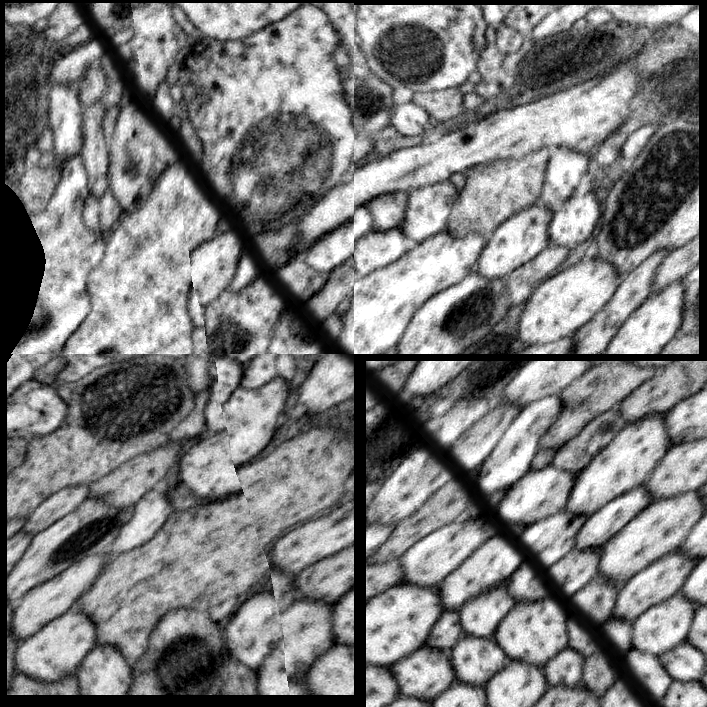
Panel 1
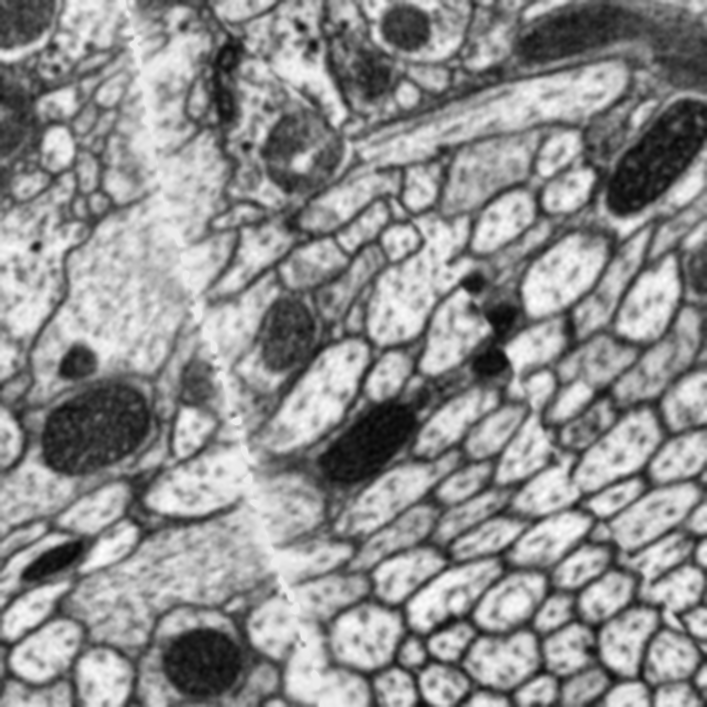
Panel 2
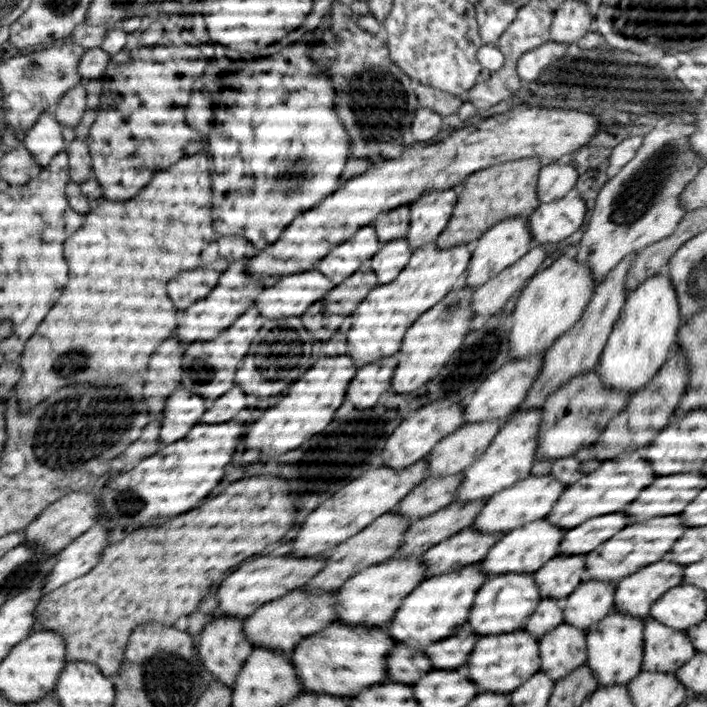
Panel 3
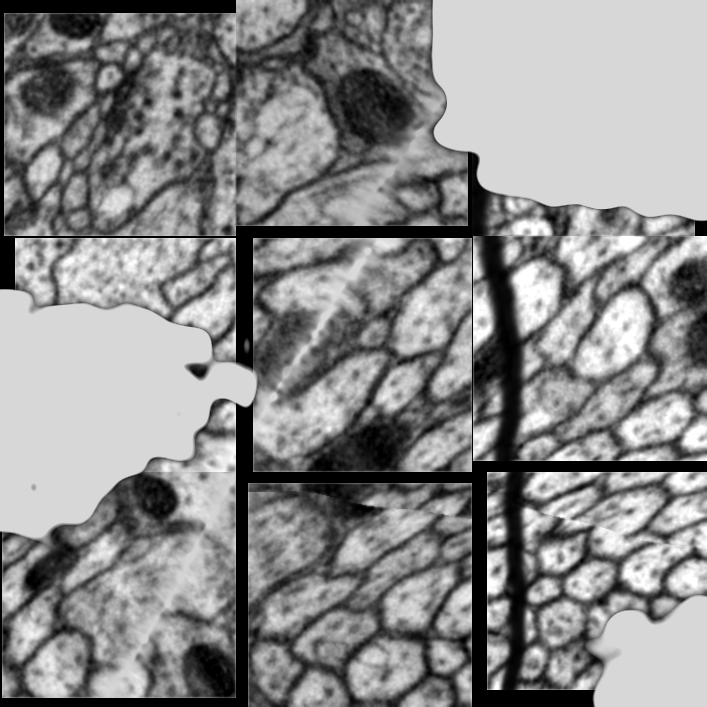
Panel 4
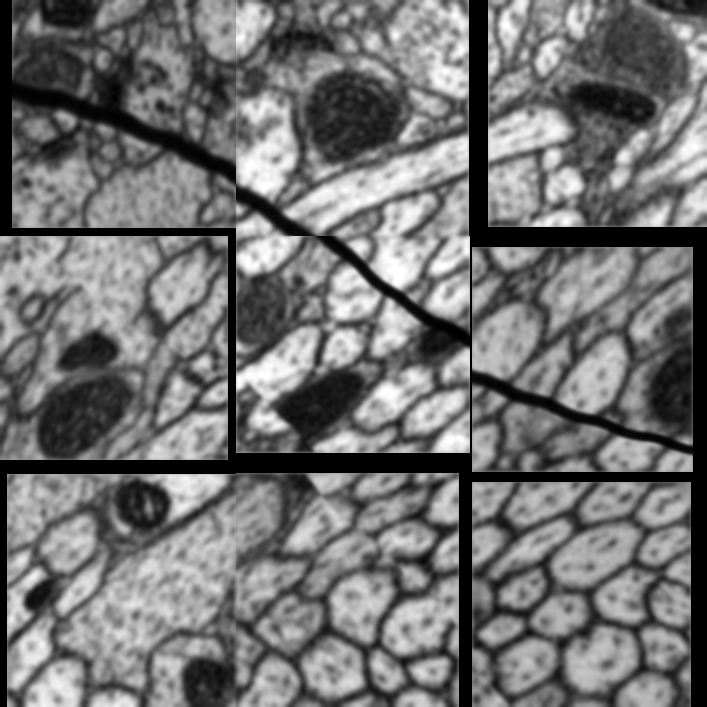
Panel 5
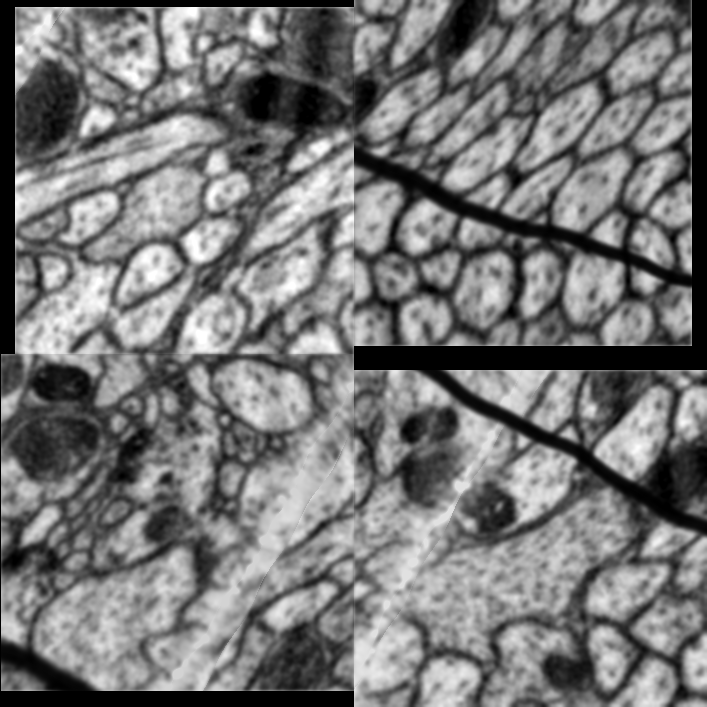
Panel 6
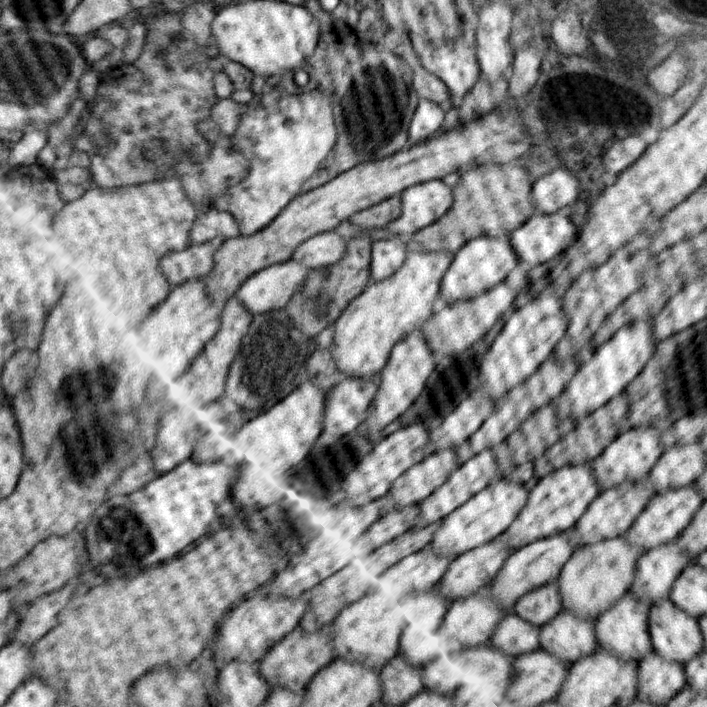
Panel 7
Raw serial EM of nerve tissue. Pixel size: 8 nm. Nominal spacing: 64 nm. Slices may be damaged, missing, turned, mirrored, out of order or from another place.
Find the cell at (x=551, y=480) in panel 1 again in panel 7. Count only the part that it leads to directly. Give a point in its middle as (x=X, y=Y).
(x=484, y=518)

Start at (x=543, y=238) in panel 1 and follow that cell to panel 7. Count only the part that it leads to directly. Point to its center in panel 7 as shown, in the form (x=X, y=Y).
(x=482, y=265)

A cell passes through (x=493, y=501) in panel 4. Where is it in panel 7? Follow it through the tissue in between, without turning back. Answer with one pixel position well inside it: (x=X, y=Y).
(x=416, y=540)

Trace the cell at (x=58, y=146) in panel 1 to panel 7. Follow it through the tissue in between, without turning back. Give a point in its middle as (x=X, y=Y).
(x=25, y=155)

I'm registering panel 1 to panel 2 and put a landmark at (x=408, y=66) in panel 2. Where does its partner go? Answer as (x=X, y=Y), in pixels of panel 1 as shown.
(x=415, y=93)

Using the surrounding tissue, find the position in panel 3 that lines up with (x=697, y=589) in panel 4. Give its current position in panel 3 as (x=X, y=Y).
(x=683, y=619)

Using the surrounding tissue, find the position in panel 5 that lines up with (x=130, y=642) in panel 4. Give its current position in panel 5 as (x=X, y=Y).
(x=130, y=647)

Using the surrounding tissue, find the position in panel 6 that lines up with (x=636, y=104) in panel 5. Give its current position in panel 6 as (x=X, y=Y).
(x=326, y=105)

